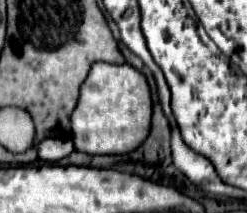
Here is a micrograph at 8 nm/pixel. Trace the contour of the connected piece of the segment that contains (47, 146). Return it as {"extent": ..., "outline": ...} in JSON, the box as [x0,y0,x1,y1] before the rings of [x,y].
{"extent":[37,139,73,161],"outline":[[[45,139],[37,145],[37,155],[41,161],[59,161],[73,153],[71,139]]]}

